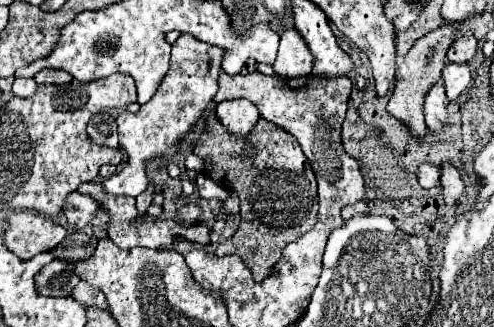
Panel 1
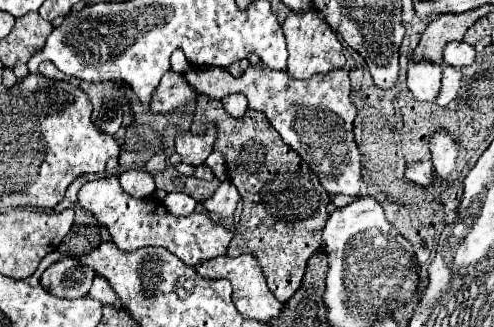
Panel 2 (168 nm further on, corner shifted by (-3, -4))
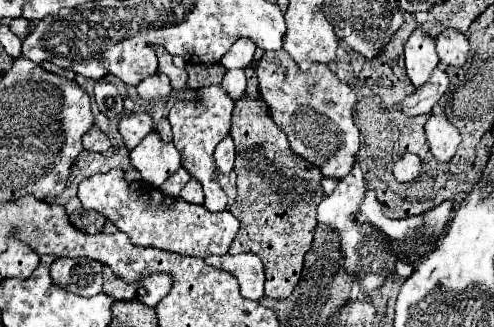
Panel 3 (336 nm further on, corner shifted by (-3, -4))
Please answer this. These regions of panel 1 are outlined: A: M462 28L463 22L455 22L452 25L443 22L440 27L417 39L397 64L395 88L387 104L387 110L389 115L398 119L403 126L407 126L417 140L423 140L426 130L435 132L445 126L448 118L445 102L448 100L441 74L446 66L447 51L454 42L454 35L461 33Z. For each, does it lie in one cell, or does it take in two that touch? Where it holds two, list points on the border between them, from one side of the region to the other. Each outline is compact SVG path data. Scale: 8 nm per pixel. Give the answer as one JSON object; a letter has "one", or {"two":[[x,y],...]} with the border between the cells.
{"A":{"two":[[441,81],[437,81],[424,95],[422,111],[427,129]]}}

